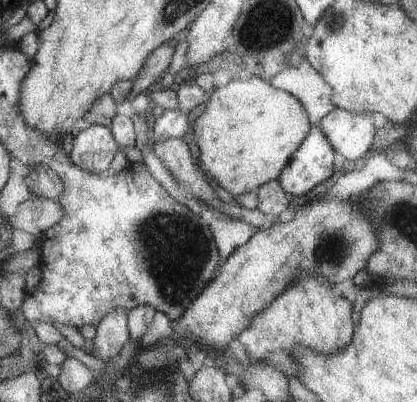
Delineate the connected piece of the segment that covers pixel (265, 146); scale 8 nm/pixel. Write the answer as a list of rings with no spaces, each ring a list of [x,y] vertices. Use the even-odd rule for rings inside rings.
[[[238,76],[224,86],[214,88],[205,102],[205,111],[192,125],[194,141],[200,150],[200,169],[209,176],[213,185],[219,185],[233,196],[257,189],[267,181],[276,179],[282,169],[310,132],[309,115],[302,105],[287,91],[276,89],[269,81],[257,76]]]

